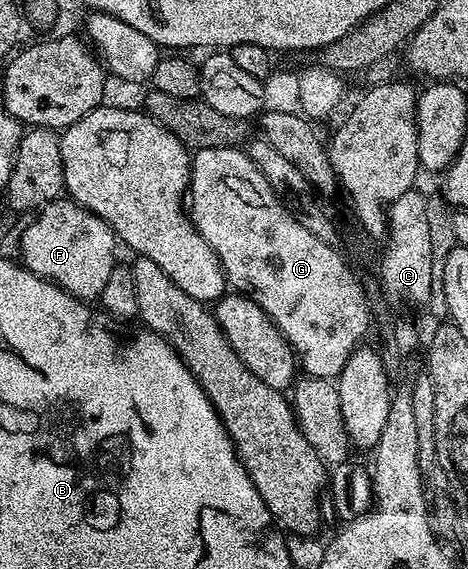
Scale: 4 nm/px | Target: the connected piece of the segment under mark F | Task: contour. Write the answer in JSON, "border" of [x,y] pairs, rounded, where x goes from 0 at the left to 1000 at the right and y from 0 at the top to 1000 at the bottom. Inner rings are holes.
{"border":[[[147,350],[103,355],[79,369],[73,383],[47,409],[45,464],[171,529],[192,533],[199,522],[216,524],[222,497],[231,497],[231,483],[239,483],[248,464],[241,402],[226,397],[222,385]]]}

